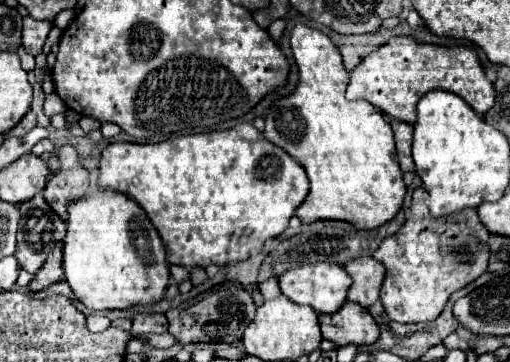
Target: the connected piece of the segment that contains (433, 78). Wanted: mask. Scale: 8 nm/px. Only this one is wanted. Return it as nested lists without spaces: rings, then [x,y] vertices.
[[[396,36],[388,44],[374,50],[354,68],[346,90],[348,100],[368,100],[380,112],[406,124],[416,122],[416,104],[430,90],[450,90],[458,94],[474,112],[486,114],[494,106],[494,86],[484,76],[474,50],[464,46],[444,48],[434,44],[418,44],[410,36]]]

